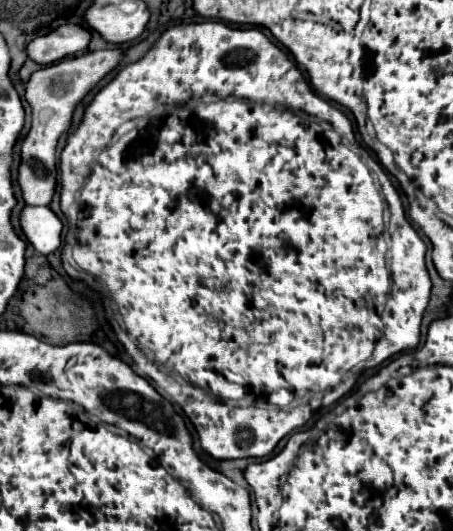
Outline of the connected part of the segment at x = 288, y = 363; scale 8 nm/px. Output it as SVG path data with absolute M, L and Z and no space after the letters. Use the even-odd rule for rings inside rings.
M206 20L201 23L169 26L157 40L141 60L119 68L115 78L105 84L87 104L81 124L67 134L65 148L59 156L59 198L61 210L67 215L69 230L64 239L62 264L69 277L86 282L90 291L97 291L106 312L106 319L111 324L117 340L123 344L125 352L133 358L145 378L153 380L161 392L167 392L173 402L181 406L185 416L195 426L201 448L207 454L211 454L215 460L265 458L273 452L273 448L283 436L303 426L315 410L321 406L324 408L334 405L333 403L354 389L357 384L355 368L359 362L373 356L373 366L379 366L397 352L417 348L421 318L431 296L431 278L425 270L427 246L407 222L401 198L393 188L391 180L387 178L383 168L373 160L369 151L357 141L349 118L341 110L331 106L327 100L323 100L319 94L315 94L303 78L301 70L295 66L295 62L291 62L287 54L279 50L261 30L257 27L233 28L225 22ZM155 104L175 106L175 113L173 109L165 118L147 120L145 126L137 130L139 134L133 138L125 134L117 142L111 142L115 130L121 124L149 116ZM185 383L199 386L215 398L187 396Z

